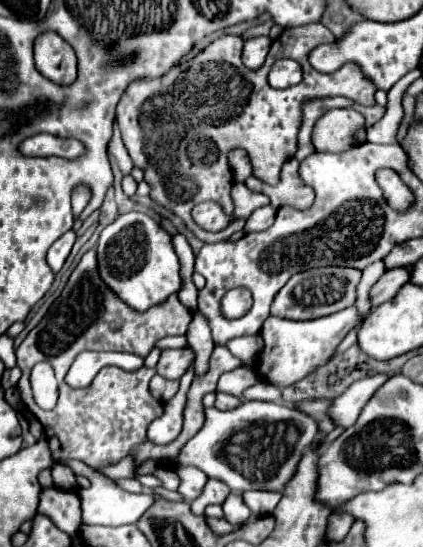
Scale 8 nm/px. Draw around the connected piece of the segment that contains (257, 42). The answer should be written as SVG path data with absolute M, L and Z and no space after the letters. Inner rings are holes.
M250 37L250 39L246 39L244 49L242 49L242 63L252 71L262 67L262 63L268 55L270 43L272 43L270 37Z

